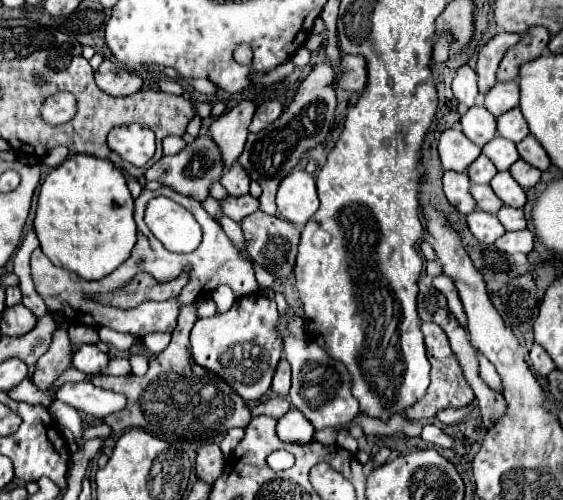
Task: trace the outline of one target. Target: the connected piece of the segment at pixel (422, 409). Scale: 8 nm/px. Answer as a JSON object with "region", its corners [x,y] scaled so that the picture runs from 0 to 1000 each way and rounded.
{"region":[[[751,646],[748,650],[748,662],[755,670],[755,690],[758,690],[758,714],[762,726],[766,726],[766,770],[758,778],[758,790],[734,814],[719,818],[719,834],[726,842],[744,842],[744,846],[758,846],[758,842],[769,842],[776,822],[783,818],[815,818],[815,814],[826,814],[837,806],[837,798],[844,798],[844,786],[837,778],[837,770],[829,766],[826,750],[822,750],[822,738],[808,714],[808,706],[801,702],[798,694],[798,678],[790,674],[787,658],[773,646]]]}

